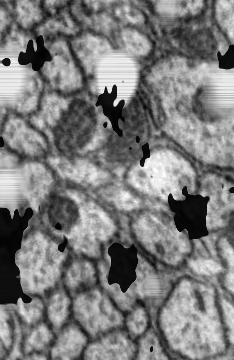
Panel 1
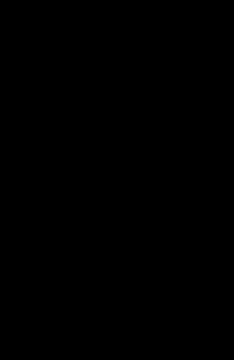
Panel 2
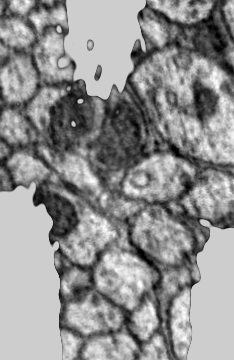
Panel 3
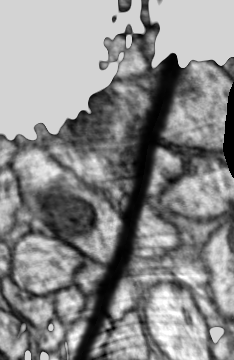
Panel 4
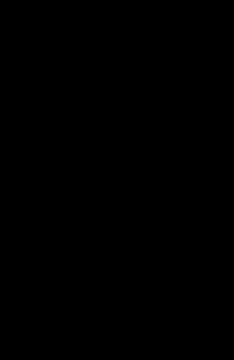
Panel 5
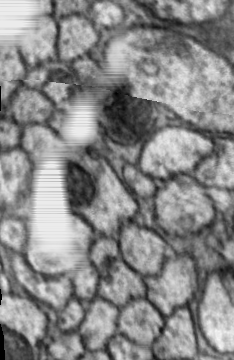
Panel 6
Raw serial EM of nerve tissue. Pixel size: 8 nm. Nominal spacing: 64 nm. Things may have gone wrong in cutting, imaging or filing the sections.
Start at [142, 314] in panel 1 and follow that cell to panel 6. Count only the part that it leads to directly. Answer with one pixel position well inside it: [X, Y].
[177, 284]

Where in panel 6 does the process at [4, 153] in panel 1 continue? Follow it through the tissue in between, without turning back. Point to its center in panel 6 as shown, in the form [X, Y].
[8, 135]

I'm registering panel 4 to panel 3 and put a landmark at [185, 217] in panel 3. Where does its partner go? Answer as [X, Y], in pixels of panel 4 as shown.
[170, 217]

